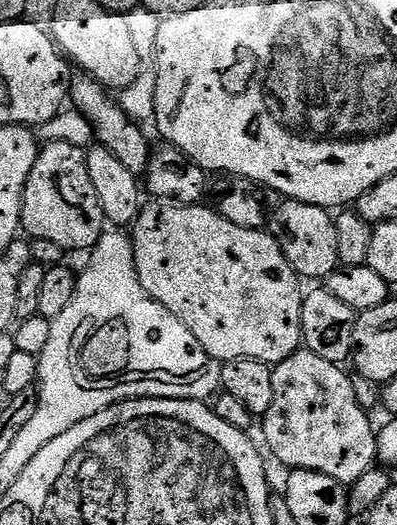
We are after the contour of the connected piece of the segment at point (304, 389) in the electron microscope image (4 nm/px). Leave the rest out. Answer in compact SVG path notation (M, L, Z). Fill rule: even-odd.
M301 350L290 354L290 358L286 358L282 363L272 368L272 377L274 378L274 402L270 402L270 410L262 418L264 424L264 440L268 443L268 448L272 451L272 456L276 460L281 460L285 464L285 469L310 470L318 474L326 474L330 478L334 478L339 484L351 486L355 484L358 478L362 478L362 474L373 471L374 465L377 463L376 458L376 434L377 429L372 428L372 420L364 413L364 408L360 405L360 400L356 397L356 388L352 385L350 377L344 373L345 369L341 365L334 362L326 362L326 358L318 358L318 354L307 350Z

